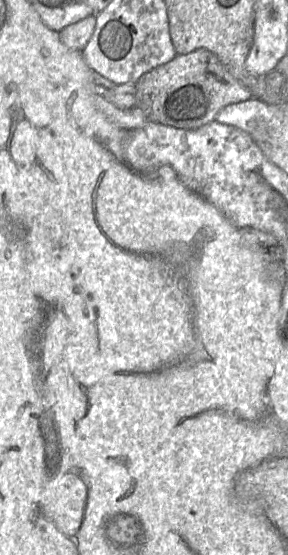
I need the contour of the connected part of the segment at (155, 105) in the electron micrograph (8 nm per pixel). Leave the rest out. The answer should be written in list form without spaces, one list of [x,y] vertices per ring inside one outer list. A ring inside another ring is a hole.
[[[203,48],[192,51],[188,54],[177,54],[171,61],[163,65],[160,65],[152,69],[151,71],[143,74],[139,78],[139,80],[135,83],[135,89],[136,89],[135,107],[140,108],[144,112],[144,114],[149,118],[149,120],[180,129],[197,129],[205,124],[215,121],[216,115],[224,107],[230,104],[239,103],[254,98],[252,92],[242,83],[240,83],[233,75],[231,75],[231,73],[225,68],[225,66],[221,63],[221,61],[215,54]]]

